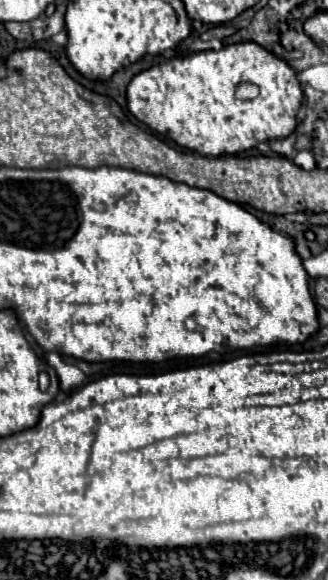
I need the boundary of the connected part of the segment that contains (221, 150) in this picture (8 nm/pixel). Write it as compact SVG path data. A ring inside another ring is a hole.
M234 43L226 45L220 51L200 51L186 57L170 59L150 67L148 71L138 73L128 85L128 109L136 119L140 119L152 131L162 135L166 127L168 137L176 141L180 147L186 147L200 155L214 157L242 153L256 147L262 141L290 137L298 127L296 115L302 101L304 93L300 89L298 71L290 67L284 59L278 59L276 55L270 55L270 51L266 51L264 47L258 47L258 43ZM240 83L258 85L260 95L250 101L238 99L234 93Z

